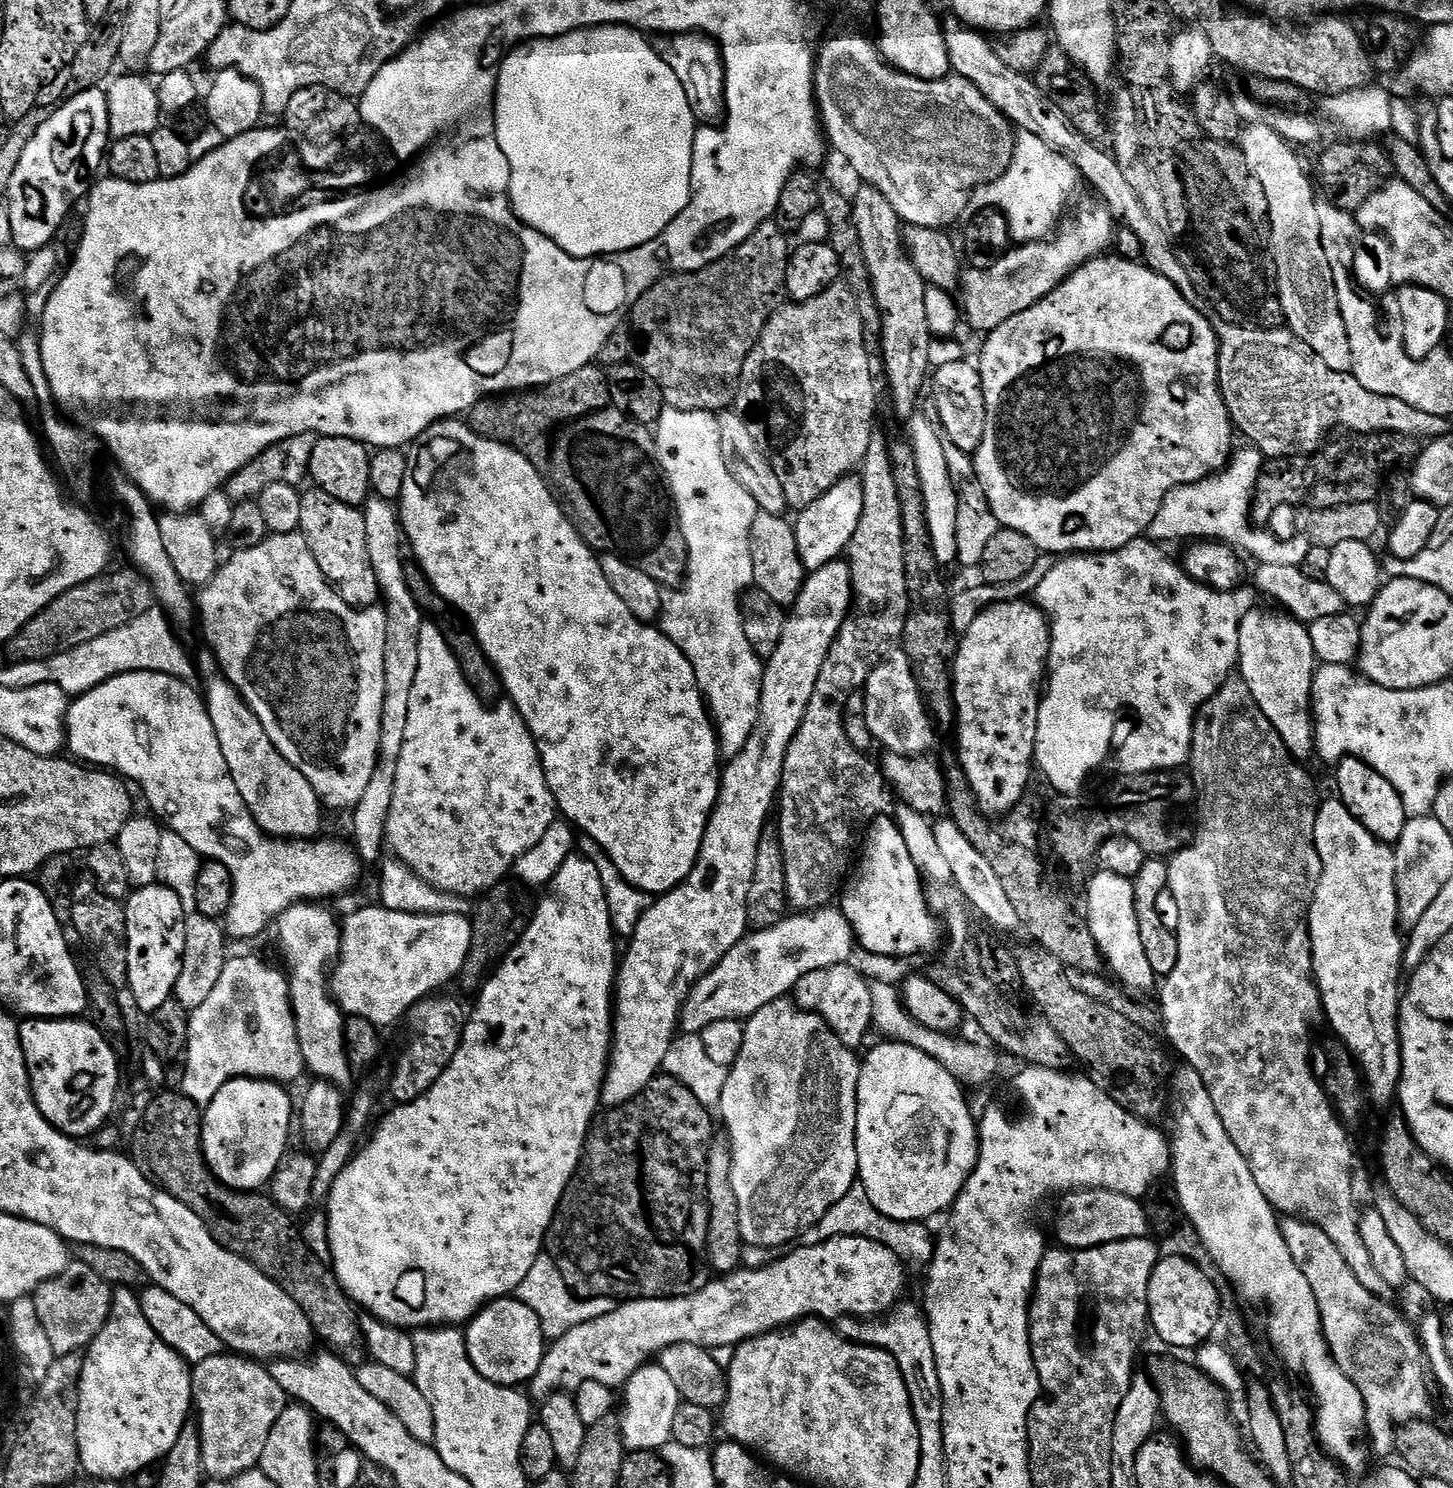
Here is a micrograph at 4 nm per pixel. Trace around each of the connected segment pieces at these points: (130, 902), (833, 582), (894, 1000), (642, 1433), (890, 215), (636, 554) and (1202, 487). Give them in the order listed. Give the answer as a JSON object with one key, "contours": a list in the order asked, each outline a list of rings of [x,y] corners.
{"contours":[[[[162,883],[137,888],[124,904],[126,938],[128,939],[127,991],[134,994],[138,1010],[151,1014],[162,1002],[173,999],[178,974],[182,974],[182,958],[186,954],[186,918],[189,913],[174,894]]],[[[847,559],[832,560],[826,566],[807,573],[796,603],[787,613],[786,630],[782,630],[782,642],[778,650],[764,664],[764,677],[760,691],[760,717],[739,754],[723,765],[720,774],[720,796],[708,815],[708,828],[702,838],[696,865],[677,888],[653,899],[652,905],[642,914],[634,934],[627,941],[628,953],[623,953],[618,964],[614,985],[614,1019],[608,1072],[600,1088],[600,1103],[605,1109],[621,1108],[637,1096],[654,1077],[661,1075],[667,1051],[678,1036],[680,1011],[688,992],[708,973],[726,953],[749,931],[746,918],[746,894],[754,879],[754,862],[758,862],[758,844],[769,827],[768,815],[773,815],[774,805],[780,795],[782,770],[786,762],[786,750],[802,718],[806,718],[806,706],[814,694],[818,674],[830,646],[852,607],[852,571]]],[[[872,984],[872,1023],[875,1031],[881,1032],[883,1039],[888,1042],[895,1041],[897,1044],[909,1044],[918,1050],[922,1050],[926,1054],[930,1054],[930,1058],[934,1058],[942,1066],[946,1066],[946,1070],[961,1085],[968,1084],[984,1084],[987,1080],[992,1080],[999,1070],[1000,1064],[996,1061],[996,1056],[991,1047],[983,1048],[980,1044],[971,1044],[968,1040],[955,1040],[955,1035],[946,1032],[935,1032],[926,1026],[919,1024],[915,1018],[908,1012],[898,1011],[898,1005],[901,1003],[902,996],[899,991],[896,992],[888,984]]],[[[647,1364],[628,1379],[624,1385],[624,1414],[621,1417],[622,1443],[627,1451],[660,1450],[672,1440],[675,1411],[681,1404],[678,1388],[674,1386],[659,1364]]],[[[860,186],[851,197],[851,204],[874,296],[881,310],[880,351],[886,383],[892,391],[892,408],[898,415],[911,418],[917,415],[916,403],[920,400],[920,391],[923,388],[925,391],[930,376],[928,351],[934,337],[926,322],[926,290],[929,285],[925,284],[922,274],[914,270],[914,262],[908,259],[900,215],[890,202],[886,202],[886,194],[877,188]]],[[[585,366],[582,370],[574,370],[574,374],[566,374],[566,378],[558,378],[554,383],[535,390],[485,396],[468,409],[466,423],[482,438],[510,446],[532,463],[593,552],[617,556],[636,564],[638,570],[650,574],[661,589],[675,590],[683,584],[688,573],[686,538],[654,459],[656,442],[653,429],[632,420],[627,412],[614,404],[607,375],[599,367]]],[[[1255,446],[1244,447],[1248,448],[1241,452],[1240,449],[1233,451],[1228,463],[1219,472],[1204,480],[1170,490],[1162,506],[1158,506],[1158,514],[1154,514],[1154,522],[1150,522],[1147,535],[1156,540],[1219,541],[1229,546],[1244,544],[1252,536],[1248,552],[1256,562],[1299,568],[1310,547],[1307,535],[1300,534],[1289,540],[1279,540],[1271,530],[1254,527],[1250,519],[1255,484],[1260,473],[1265,471],[1266,457]]]]}

